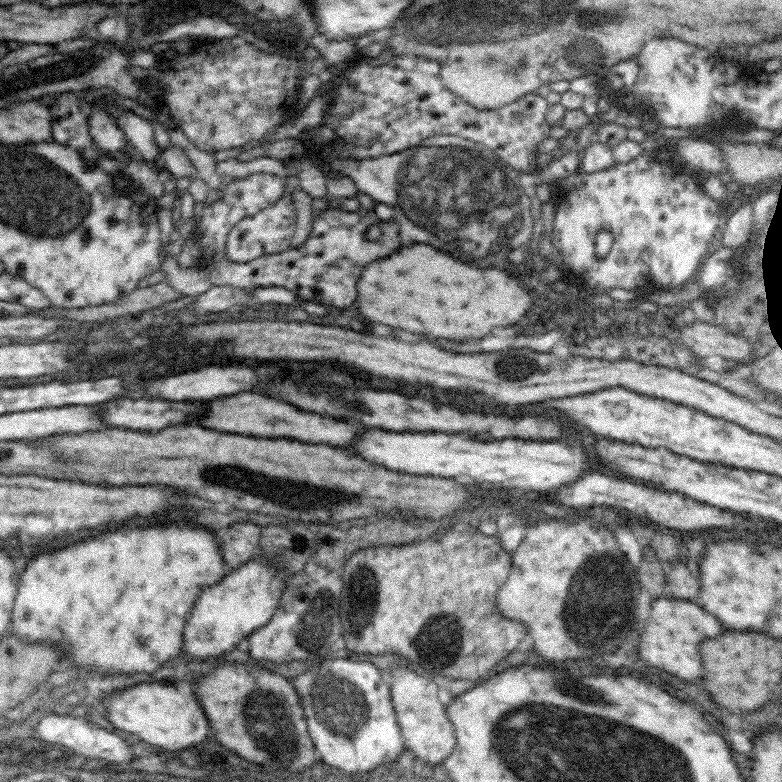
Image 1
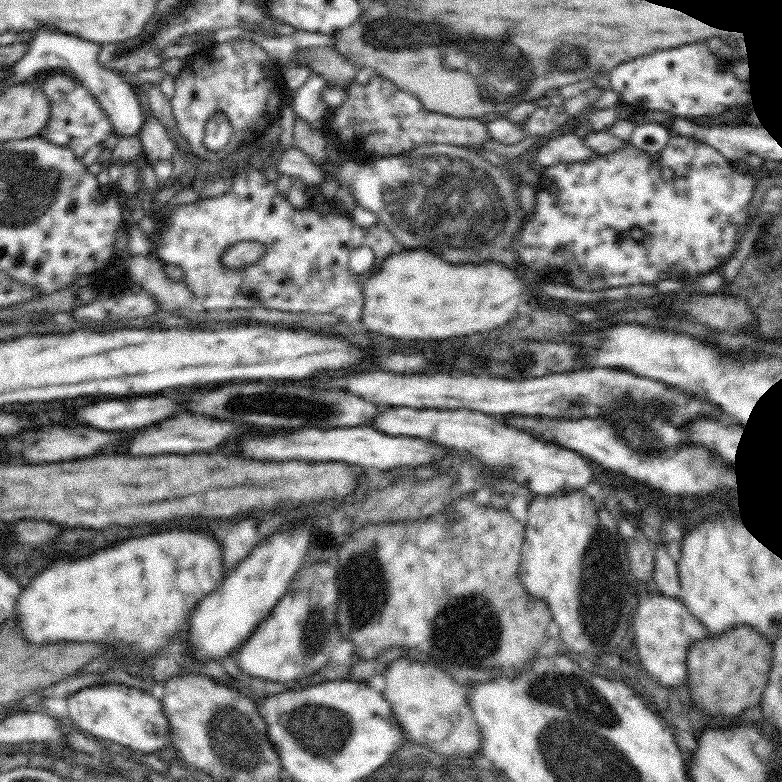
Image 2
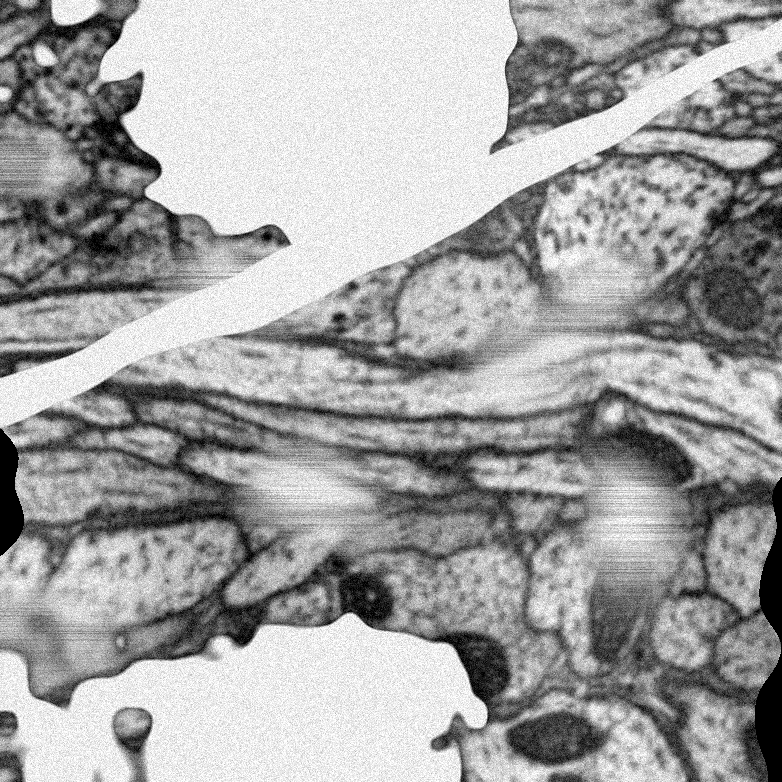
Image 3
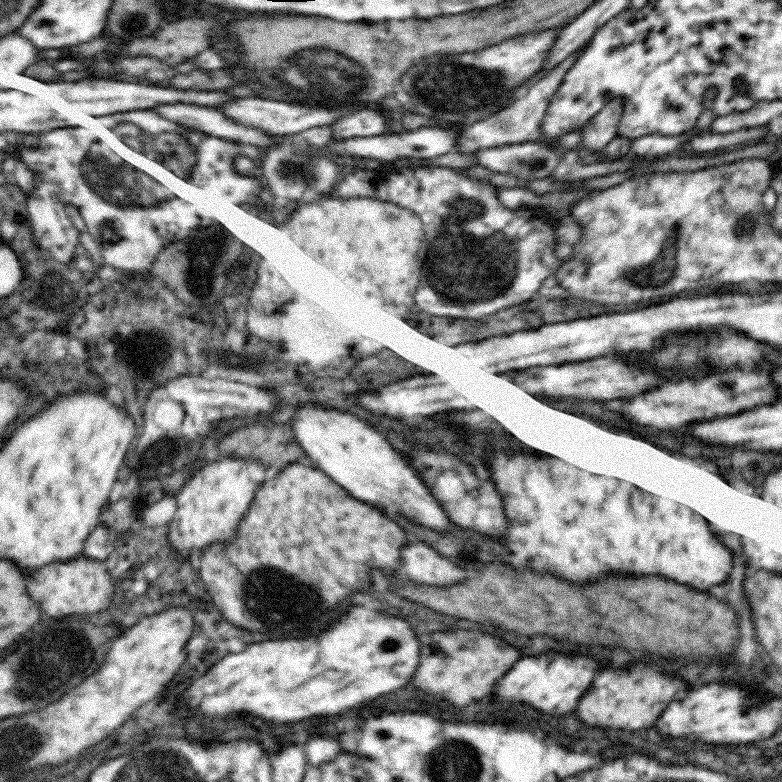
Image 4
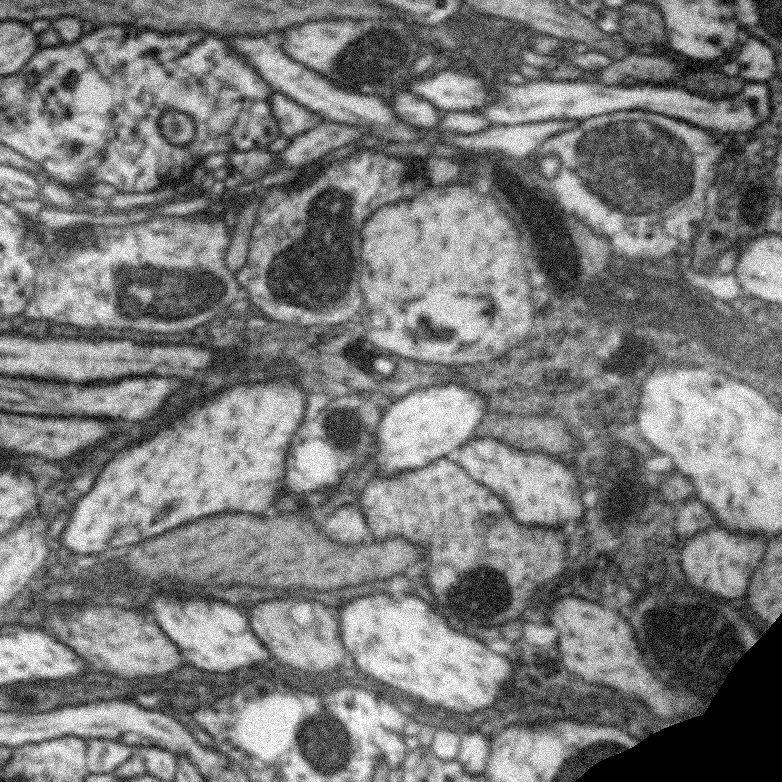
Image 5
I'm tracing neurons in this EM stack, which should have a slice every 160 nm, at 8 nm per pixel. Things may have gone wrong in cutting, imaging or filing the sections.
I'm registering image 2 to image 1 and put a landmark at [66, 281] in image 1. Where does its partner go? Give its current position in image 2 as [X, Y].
[32, 274]

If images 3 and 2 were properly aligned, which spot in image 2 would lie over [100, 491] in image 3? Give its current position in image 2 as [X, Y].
[70, 502]

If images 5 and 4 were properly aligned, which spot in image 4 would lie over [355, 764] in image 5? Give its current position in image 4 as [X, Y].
[430, 774]

